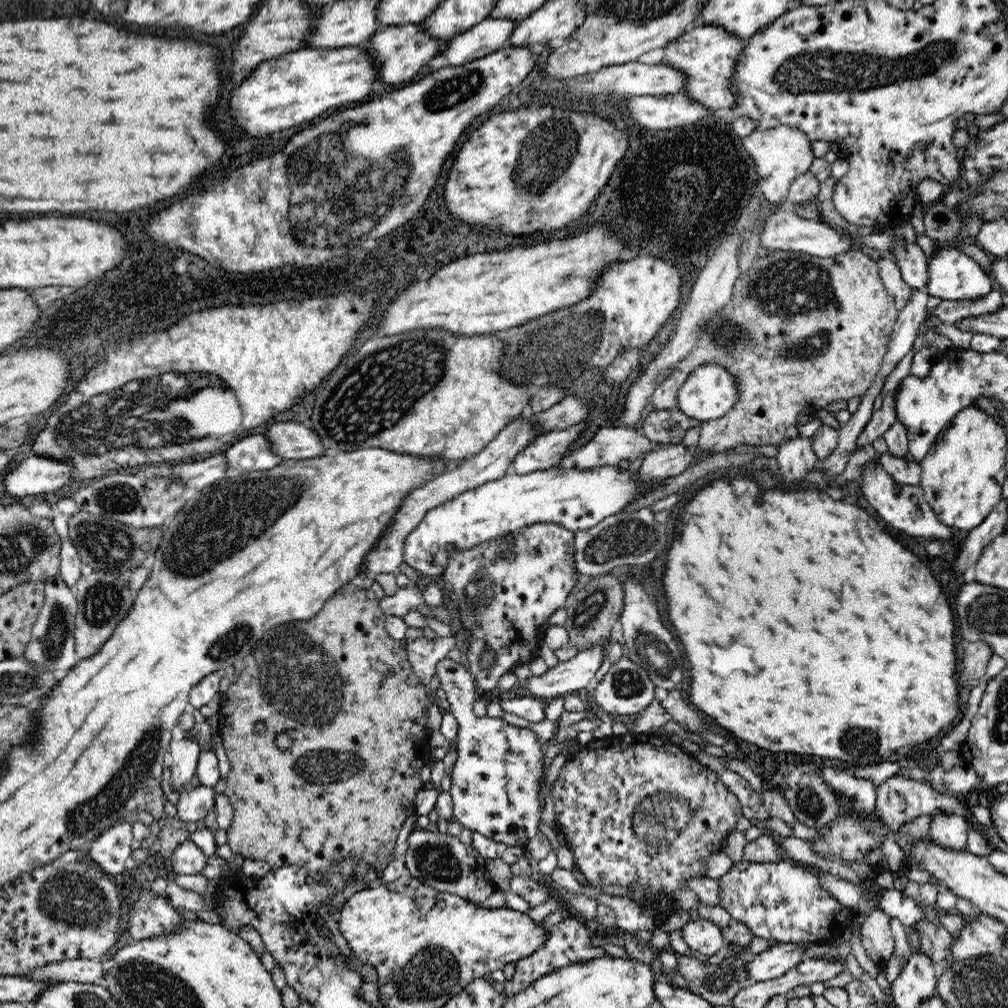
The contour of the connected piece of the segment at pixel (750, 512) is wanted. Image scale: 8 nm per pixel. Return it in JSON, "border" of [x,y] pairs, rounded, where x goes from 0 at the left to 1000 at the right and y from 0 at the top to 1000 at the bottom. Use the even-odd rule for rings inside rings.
{"border":[[[720,472],[702,481],[691,481],[685,497],[675,505],[675,532],[663,544],[659,567],[659,583],[663,613],[679,640],[685,655],[685,698],[708,713],[714,722],[728,726],[732,732],[766,746],[808,748],[827,752],[829,756],[845,756],[845,760],[873,760],[896,742],[936,732],[952,710],[950,651],[948,651],[948,613],[940,589],[925,571],[925,565],[903,546],[893,542],[879,530],[855,503],[836,496],[826,496],[812,486],[758,485],[747,472]]]}

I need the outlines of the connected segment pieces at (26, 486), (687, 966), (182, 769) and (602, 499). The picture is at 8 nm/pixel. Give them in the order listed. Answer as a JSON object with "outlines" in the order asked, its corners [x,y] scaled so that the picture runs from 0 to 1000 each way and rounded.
{"outlines":[[[[32,451],[4,470],[8,492],[42,492],[65,482],[71,476],[73,459]]],[[[740,938],[737,939],[738,944],[732,950],[722,950],[715,956],[708,958],[704,956],[697,956],[696,952],[690,947],[679,948],[679,946],[673,946],[669,944],[669,948],[673,952],[673,961],[679,972],[683,974],[682,981],[692,988],[698,990],[707,997],[724,997],[726,994],[726,988],[730,988],[736,977],[746,975],[746,972],[741,969],[740,957],[744,956],[750,948],[748,948]]],[[[193,732],[170,734],[167,753],[170,760],[171,782],[179,786],[192,772],[199,744]]],[[[613,461],[592,462],[581,466],[554,463],[519,471],[504,468],[494,476],[486,476],[478,482],[440,498],[439,501],[425,506],[421,516],[405,530],[401,538],[400,557],[419,570],[438,570],[442,565],[450,545],[467,545],[484,535],[504,531],[518,522],[523,523],[530,519],[552,519],[568,527],[583,526],[597,515],[616,509],[625,498],[629,498],[629,494],[635,494],[641,488],[653,484],[655,479],[655,477],[637,479],[633,467],[615,466]]]]}

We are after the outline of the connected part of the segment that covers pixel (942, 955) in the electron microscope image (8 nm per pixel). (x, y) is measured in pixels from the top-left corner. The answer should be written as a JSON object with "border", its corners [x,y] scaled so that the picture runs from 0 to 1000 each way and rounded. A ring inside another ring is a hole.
{"border":[[[919,910],[917,913],[911,913],[906,919],[913,926],[914,945],[938,962],[946,958],[948,953],[942,941],[944,928],[938,921],[927,918]]]}

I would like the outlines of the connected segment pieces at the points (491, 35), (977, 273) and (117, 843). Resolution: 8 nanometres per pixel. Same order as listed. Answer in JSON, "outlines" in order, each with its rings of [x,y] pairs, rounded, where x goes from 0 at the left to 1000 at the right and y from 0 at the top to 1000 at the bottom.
{"outlines":[[[[481,18],[479,22],[444,41],[435,56],[440,56],[444,64],[459,64],[491,50],[500,49],[514,22],[510,19]]],[[[937,244],[927,250],[928,254],[922,259],[922,276],[920,291],[923,294],[932,294],[937,298],[972,298],[982,292],[984,277],[972,266],[968,258],[958,254],[950,246]]],[[[124,812],[92,833],[84,851],[93,854],[101,866],[112,870],[125,861],[131,845],[131,816]]]]}

